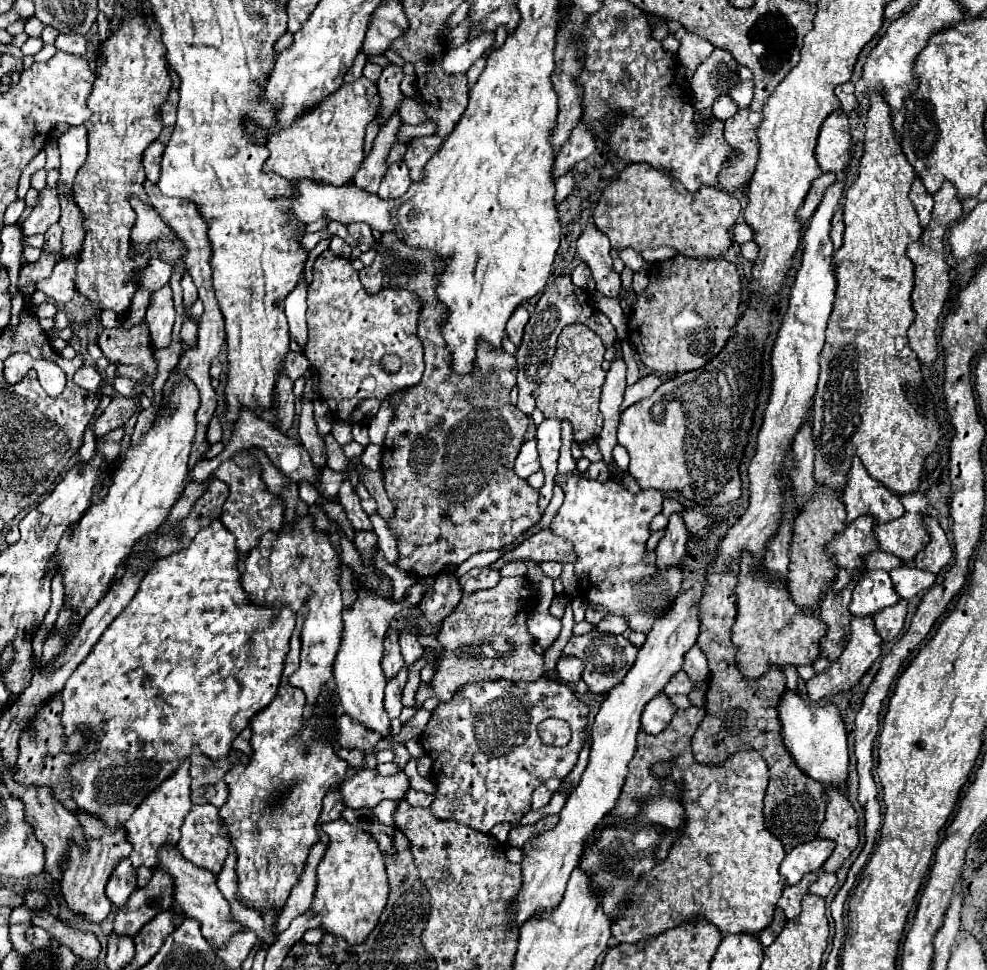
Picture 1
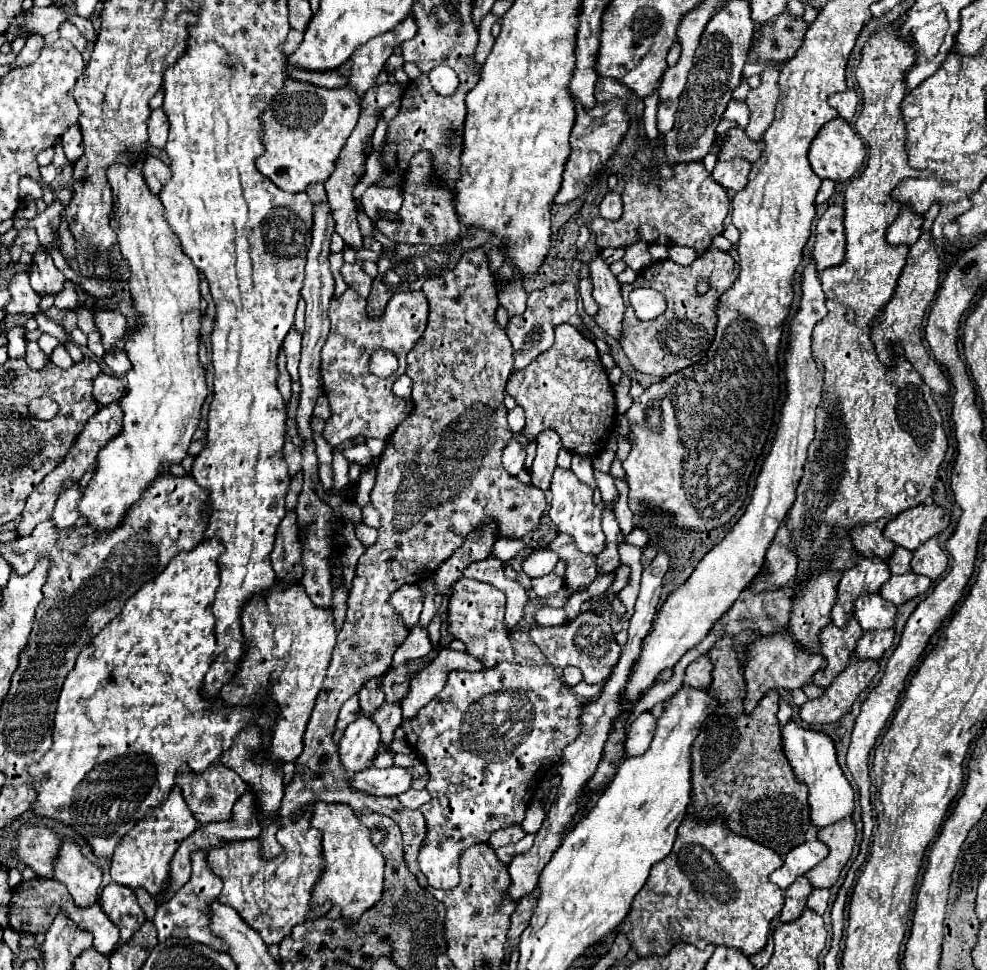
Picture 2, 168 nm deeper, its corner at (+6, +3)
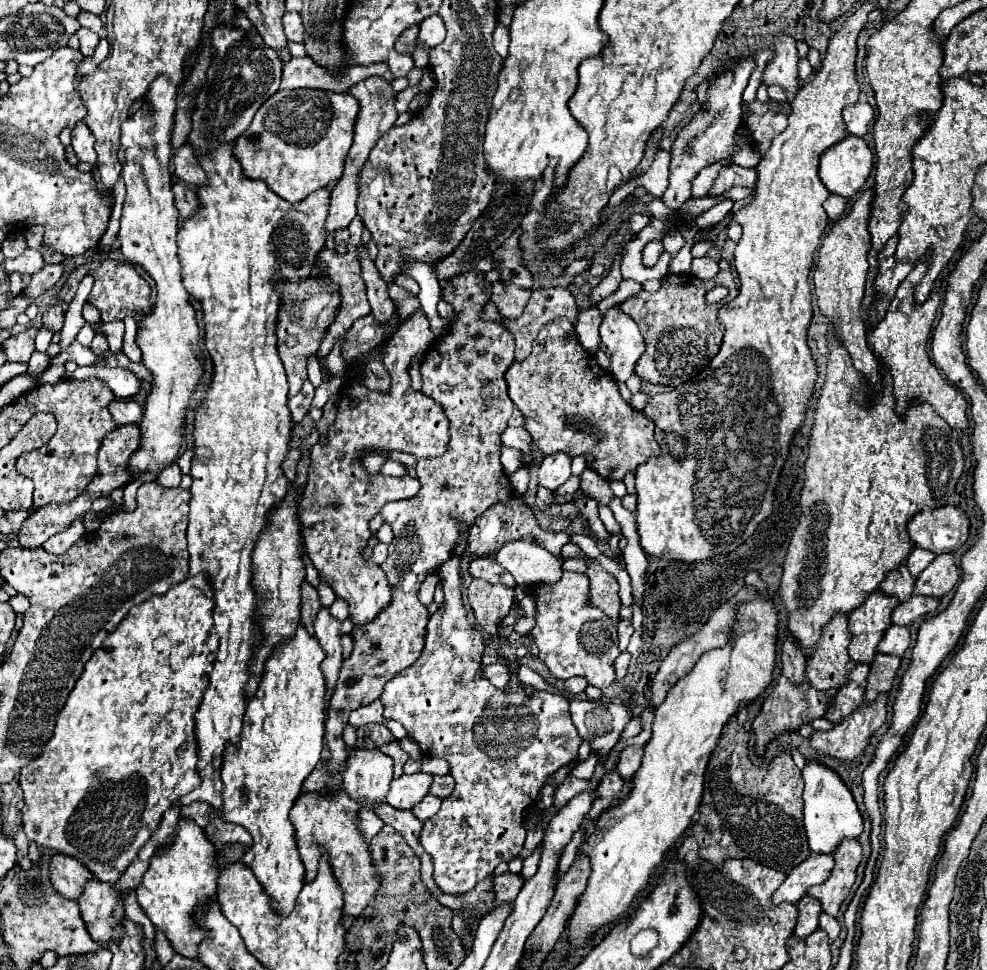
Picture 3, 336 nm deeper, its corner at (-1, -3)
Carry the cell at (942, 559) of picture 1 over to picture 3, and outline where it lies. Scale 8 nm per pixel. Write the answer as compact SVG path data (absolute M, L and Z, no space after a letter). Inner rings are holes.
M948 552L938 554L932 560L932 564L928 564L928 568L918 576L914 592L922 594L922 596L942 598L946 592L950 592L956 586L958 578L960 578L960 574L954 564L954 556Z

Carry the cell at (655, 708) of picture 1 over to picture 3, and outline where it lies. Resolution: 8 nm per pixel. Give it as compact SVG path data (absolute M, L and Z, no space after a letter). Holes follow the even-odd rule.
M626 746L622 752L620 752L620 760L618 760L618 770L620 770L620 776L624 780L630 780L634 776L634 772L640 768L642 764L642 758L644 758L644 746Z

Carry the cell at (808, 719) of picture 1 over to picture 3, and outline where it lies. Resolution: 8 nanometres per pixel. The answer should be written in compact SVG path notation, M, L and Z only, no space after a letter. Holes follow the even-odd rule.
M806 760L802 778L806 784L804 786L804 826L806 826L810 850L814 854L834 852L842 838L858 838L858 834L862 832L862 816L850 788L844 784L838 772L834 772L832 768L816 760Z

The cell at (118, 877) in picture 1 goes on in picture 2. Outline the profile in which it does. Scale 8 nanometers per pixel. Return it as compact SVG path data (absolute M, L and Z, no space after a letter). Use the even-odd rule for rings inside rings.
M111 882L109 886L103 888L103 892L101 892L101 908L103 908L103 912L107 914L107 918L109 918L109 920L119 928L119 932L121 932L121 940L119 940L117 948L123 946L123 944L127 944L127 940L135 934L135 930L127 930L127 928L123 926L121 918L123 918L123 916L133 916L133 918L137 918L139 926L141 926L143 920L145 920L145 914L143 914L143 910L141 910L141 906L137 904L135 892L129 890L127 886L117 886L115 882Z

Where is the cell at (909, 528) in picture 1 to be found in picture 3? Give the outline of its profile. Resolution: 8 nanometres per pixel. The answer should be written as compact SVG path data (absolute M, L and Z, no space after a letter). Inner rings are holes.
M942 506L938 510L918 512L908 522L910 540L934 554L952 552L968 538L968 516L956 506Z

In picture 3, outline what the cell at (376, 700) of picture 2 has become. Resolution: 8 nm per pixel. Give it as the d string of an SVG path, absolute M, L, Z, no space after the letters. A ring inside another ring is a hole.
M368 724L362 726L360 730L356 730L358 742L356 746L360 748L380 748L382 744L386 744L388 740L392 740L392 732L386 728L386 724Z

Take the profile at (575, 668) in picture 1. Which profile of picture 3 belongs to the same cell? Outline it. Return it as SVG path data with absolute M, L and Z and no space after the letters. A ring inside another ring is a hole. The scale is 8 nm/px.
M576 676L576 678L568 678L566 682L564 682L564 688L568 690L568 692L572 692L572 694L582 694L584 692L584 688L586 688L586 680L584 678L580 678L580 676Z

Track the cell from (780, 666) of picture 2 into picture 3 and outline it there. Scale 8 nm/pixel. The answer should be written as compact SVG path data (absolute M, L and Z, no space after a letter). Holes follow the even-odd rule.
M780 674L776 678L776 686L770 690L768 698L762 702L762 708L752 724L754 732L756 732L756 752L762 754L764 746L780 732L794 732L798 730L798 726L802 722L812 722L818 716L824 716L826 706L830 704L832 696L836 696L836 690L828 690L828 692L816 692L816 688L812 688L812 684L808 684L808 680L804 680L804 684L792 684L784 674Z

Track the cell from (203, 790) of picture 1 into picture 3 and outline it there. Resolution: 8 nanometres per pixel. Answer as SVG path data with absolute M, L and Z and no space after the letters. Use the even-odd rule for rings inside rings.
M192 802L188 806L184 806L182 816L196 820L196 824L204 830L206 838L214 844L252 844L252 836L250 832L240 826L240 824L228 824L222 818L222 812L216 812L212 806L204 804L204 802Z

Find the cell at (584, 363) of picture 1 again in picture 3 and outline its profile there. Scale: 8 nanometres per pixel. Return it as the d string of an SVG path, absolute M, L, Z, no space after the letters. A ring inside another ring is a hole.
M558 318L558 320L550 322L550 324L544 328L544 332L538 334L538 338L534 340L532 354L530 354L526 360L522 360L522 362L514 362L514 364L512 364L512 368L510 368L508 374L506 374L506 382L508 382L508 394L510 394L512 402L514 402L516 408L524 414L524 428L530 432L530 436L532 436L532 440L534 440L532 444L540 450L542 456L548 456L548 454L558 452L558 450L566 452L566 454L572 456L572 458L574 458L574 456L584 456L588 468L592 468L594 472L598 472L602 478L606 478L606 480L622 480L622 478L626 476L626 472L634 472L642 462L646 462L650 456L656 456L656 454L660 452L660 448L658 448L658 444L656 444L656 440L654 440L654 422L648 420L642 412L634 410L626 400L622 400L616 380L614 380L606 370L602 370L602 368L598 366L596 358L594 358L590 352L586 352L586 350L582 348L582 344L580 344L580 340L578 340L578 336L576 336L574 326L568 324L568 320L564 320L564 318Z

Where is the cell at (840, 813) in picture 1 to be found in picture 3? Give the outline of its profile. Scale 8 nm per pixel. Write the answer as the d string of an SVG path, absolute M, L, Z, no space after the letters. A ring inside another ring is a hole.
M842 840L840 848L836 848L834 854L836 866L832 868L832 874L826 882L820 886L808 888L808 894L818 898L822 904L822 910L830 916L838 916L840 904L850 892L850 886L856 880L856 868L862 860L862 848L858 840Z

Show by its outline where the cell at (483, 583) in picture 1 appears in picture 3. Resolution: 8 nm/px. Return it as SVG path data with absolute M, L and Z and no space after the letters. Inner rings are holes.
M492 556L474 558L470 562L470 574L474 578L480 578L480 580L486 580L486 582L492 582L492 584L504 584L508 588L516 588L512 574L506 568L502 568L500 564L496 564L496 560Z

